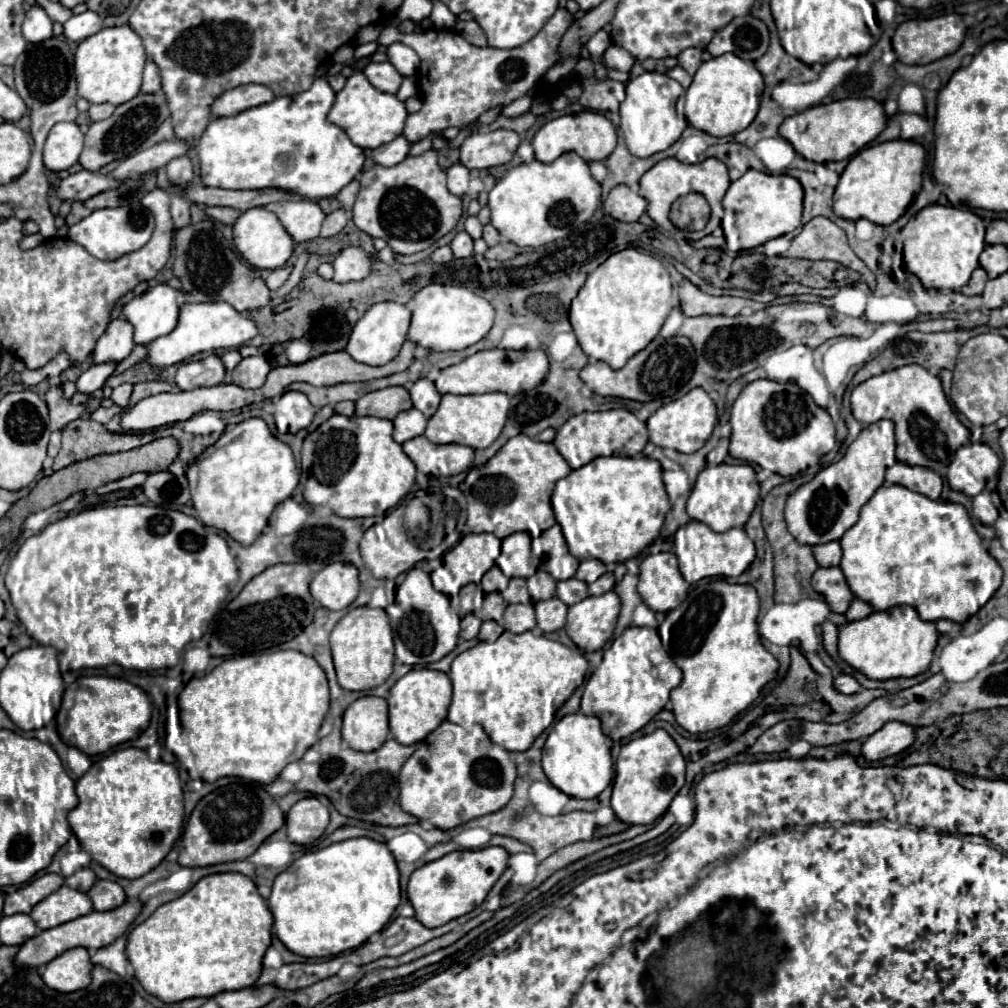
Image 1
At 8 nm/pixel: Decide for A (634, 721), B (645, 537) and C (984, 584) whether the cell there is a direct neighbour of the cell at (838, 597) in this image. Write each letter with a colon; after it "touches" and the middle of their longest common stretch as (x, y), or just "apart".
A: apart
B: apart
C: touches (846, 581)

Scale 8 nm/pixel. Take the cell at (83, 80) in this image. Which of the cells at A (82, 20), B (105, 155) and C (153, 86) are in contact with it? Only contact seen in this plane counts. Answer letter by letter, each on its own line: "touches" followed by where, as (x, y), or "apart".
A: touches (90, 36)
B: touches (128, 100)
C: touches (142, 75)

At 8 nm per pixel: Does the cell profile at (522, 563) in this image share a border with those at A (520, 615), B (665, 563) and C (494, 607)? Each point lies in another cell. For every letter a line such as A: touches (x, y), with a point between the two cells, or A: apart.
A: apart
B: apart
C: apart

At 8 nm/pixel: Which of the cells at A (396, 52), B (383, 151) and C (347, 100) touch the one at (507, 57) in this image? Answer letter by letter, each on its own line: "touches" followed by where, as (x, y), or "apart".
A: touches (413, 50)
B: touches (406, 138)
C: touches (404, 124)

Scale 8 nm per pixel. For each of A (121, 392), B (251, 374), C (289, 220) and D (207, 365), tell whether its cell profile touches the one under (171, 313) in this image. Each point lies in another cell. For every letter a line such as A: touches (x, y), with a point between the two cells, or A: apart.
A: apart
B: apart
C: apart
D: apart

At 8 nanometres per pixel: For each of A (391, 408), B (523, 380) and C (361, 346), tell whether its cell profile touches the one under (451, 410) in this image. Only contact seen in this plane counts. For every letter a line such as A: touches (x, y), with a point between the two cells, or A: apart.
A: apart
B: touches (478, 393)
C: apart

